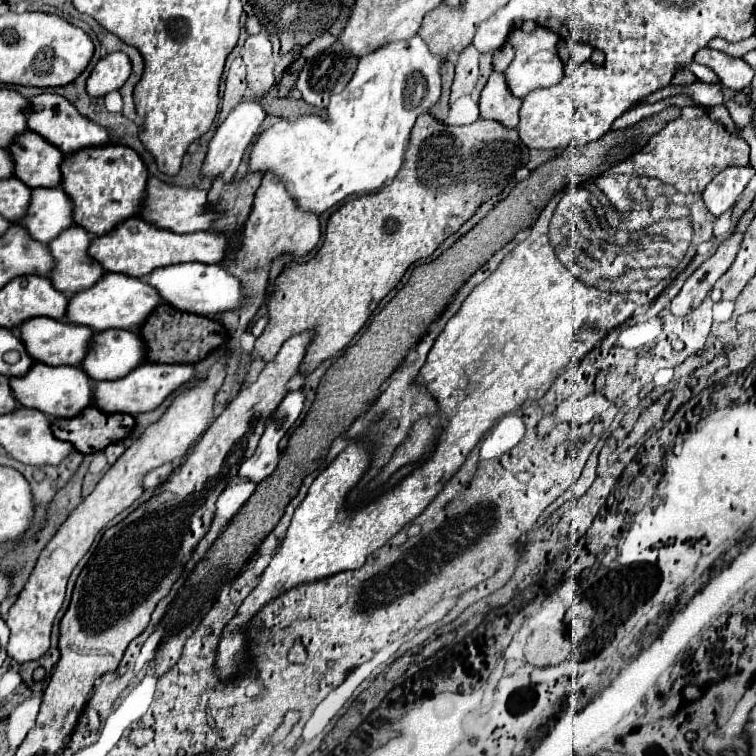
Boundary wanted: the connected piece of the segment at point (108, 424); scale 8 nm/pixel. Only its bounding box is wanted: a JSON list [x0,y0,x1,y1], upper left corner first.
[53,406,135,454]

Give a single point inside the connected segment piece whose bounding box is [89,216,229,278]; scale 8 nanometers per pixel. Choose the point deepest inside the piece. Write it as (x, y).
(136, 248)

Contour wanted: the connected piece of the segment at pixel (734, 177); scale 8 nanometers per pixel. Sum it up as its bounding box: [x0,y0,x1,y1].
[703,166,753,216]

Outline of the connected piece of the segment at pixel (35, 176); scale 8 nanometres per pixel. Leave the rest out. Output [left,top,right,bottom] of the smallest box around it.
[9,132,65,188]

